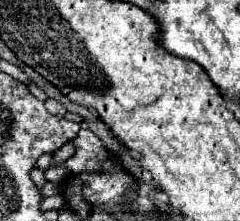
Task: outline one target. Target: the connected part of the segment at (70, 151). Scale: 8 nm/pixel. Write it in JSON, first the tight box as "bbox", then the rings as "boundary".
{"bbox":[45,142,75,182],"boundary":[[[67,142],[67,146],[65,146],[63,150],[57,150],[57,152],[53,154],[53,158],[51,158],[51,166],[45,170],[45,178],[47,178],[49,182],[61,182],[61,180],[65,178],[65,172],[67,172],[65,160],[71,158],[73,154],[75,154],[73,142]]]}

